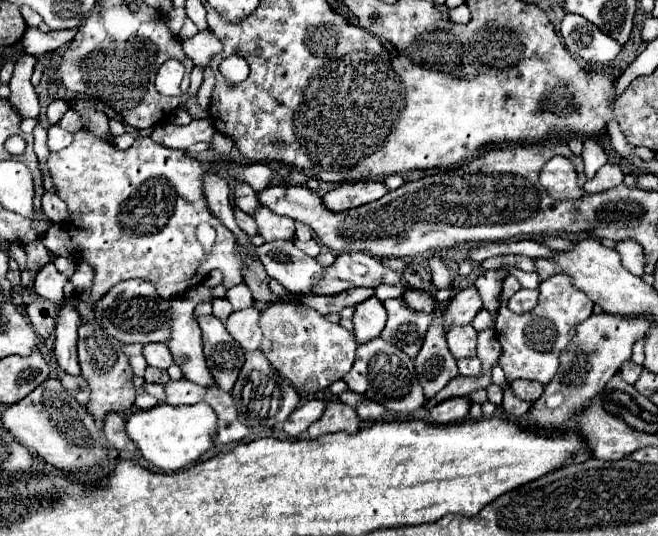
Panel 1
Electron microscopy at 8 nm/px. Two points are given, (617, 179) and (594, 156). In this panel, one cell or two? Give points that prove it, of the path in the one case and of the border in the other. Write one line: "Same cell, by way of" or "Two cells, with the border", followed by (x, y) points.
Two cells, with the border (587, 181), (592, 181), (595, 178), (595, 175), (599, 172), (599, 169), (603, 167), (603, 165), (606, 165), (608, 162)

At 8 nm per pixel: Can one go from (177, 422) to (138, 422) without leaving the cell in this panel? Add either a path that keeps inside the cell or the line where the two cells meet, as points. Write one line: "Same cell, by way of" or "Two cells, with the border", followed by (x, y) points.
Same cell, by way of (142, 426)

